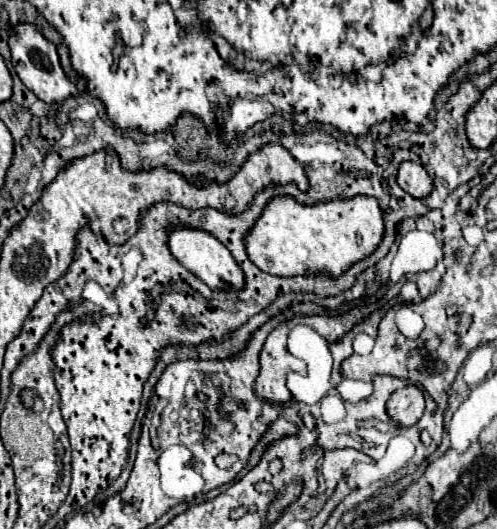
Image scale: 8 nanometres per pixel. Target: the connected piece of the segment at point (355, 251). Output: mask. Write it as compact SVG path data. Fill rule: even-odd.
M289 196L273 198L253 230L247 234L251 262L273 276L319 274L341 276L355 262L367 258L383 240L383 210L375 198L355 196L351 200L329 200L325 204L301 206Z

